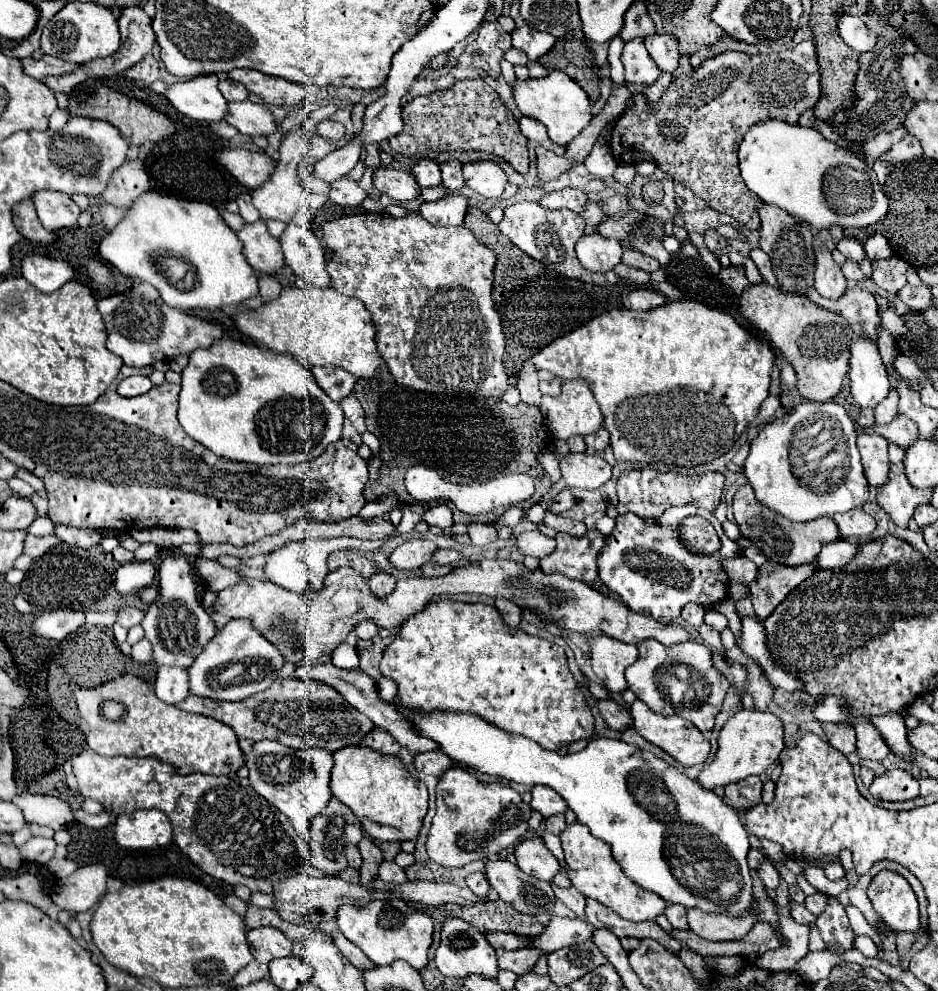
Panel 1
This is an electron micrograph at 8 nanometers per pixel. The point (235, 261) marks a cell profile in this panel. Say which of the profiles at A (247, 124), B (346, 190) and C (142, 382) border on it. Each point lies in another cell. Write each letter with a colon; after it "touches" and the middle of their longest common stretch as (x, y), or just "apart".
A: apart
B: apart
C: apart

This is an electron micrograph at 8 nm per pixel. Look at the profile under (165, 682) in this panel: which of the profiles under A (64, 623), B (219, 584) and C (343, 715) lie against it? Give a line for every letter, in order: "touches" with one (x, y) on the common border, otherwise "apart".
A: apart
B: apart
C: touches (183, 700)

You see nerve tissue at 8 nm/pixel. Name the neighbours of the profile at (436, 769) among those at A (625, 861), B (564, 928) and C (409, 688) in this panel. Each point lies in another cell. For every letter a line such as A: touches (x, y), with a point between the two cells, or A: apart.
A: touches (445, 754)
B: apart
C: apart

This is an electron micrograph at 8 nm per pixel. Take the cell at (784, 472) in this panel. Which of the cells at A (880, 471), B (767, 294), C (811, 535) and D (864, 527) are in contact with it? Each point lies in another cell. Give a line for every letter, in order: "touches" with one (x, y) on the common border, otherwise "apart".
A: touches (860, 460)
B: touches (820, 401)
C: touches (780, 513)
D: touches (846, 511)

